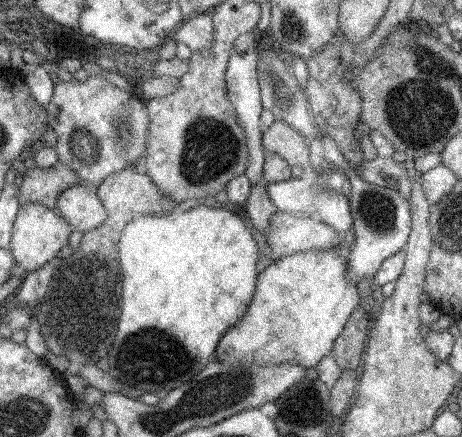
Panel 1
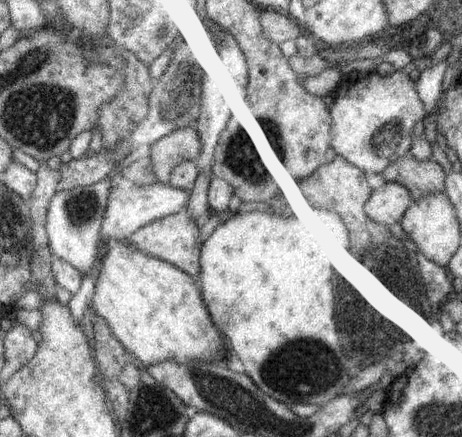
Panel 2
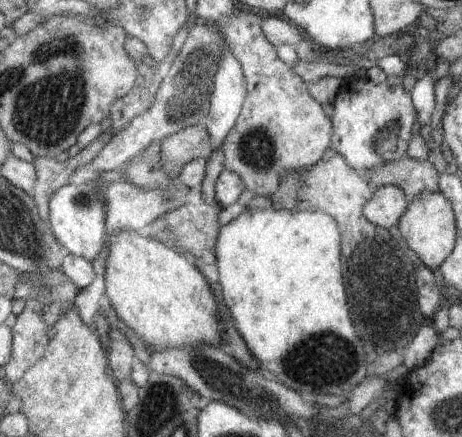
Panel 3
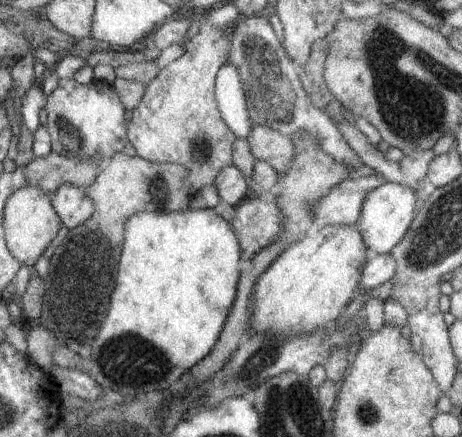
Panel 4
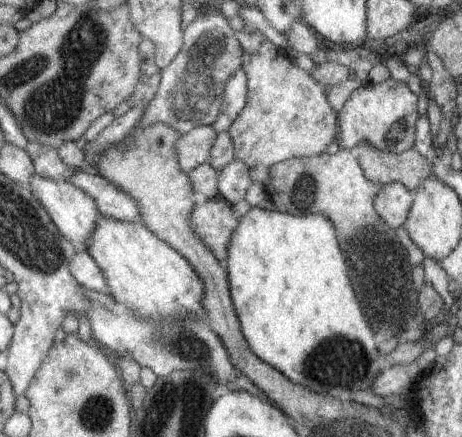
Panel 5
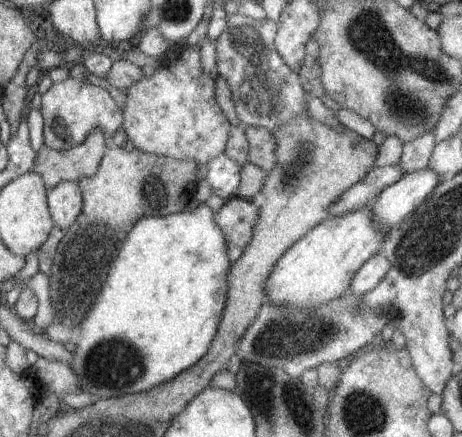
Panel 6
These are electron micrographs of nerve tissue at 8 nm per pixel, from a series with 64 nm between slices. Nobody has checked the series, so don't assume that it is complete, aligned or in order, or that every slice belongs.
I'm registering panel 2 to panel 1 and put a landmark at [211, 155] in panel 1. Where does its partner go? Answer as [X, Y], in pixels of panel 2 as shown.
[245, 159]

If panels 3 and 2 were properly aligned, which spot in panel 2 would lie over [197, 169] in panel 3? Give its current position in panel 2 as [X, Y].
[192, 173]

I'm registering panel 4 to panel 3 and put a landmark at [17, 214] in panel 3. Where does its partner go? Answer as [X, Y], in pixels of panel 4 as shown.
[444, 214]

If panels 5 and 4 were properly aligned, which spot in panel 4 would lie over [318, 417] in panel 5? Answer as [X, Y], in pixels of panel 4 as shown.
[143, 417]

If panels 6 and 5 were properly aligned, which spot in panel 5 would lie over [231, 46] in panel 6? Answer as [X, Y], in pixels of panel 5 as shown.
[230, 46]

